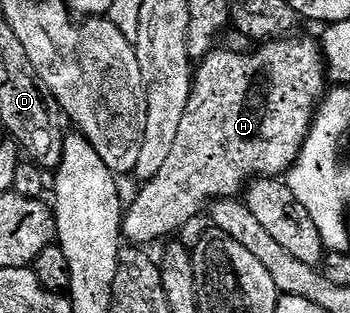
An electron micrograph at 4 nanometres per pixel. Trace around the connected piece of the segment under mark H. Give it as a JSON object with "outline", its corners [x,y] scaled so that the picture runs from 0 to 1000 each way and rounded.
{"outline":[[[823,121],[814,128],[777,128],[771,134],[751,134],[737,144],[740,153],[731,166],[626,166],[629,160],[606,160],[591,169],[589,179],[577,182],[566,195],[563,214],[554,220],[551,230],[551,252],[546,262],[546,297],[540,300],[540,339],[529,339],[529,367],[517,374],[517,406],[506,412],[506,441],[494,450],[494,482],[483,489],[483,508],[474,511],[471,530],[460,530],[460,543],[449,543],[449,556],[443,559],[434,575],[417,578],[406,591],[409,601],[400,607],[397,617],[386,626],[386,642],[366,649],[360,655],[354,684],[351,684],[351,748],[349,764],[354,770],[371,773],[377,783],[386,786],[431,786],[420,780],[431,780],[440,767],[466,767],[474,770],[480,760],[474,754],[489,754],[497,748],[509,728],[523,728],[531,722],[534,712],[543,709],[546,700],[554,696],[557,687],[566,684],[569,674],[589,668],[594,655],[617,639],[654,639],[671,629],[680,629],[686,617],[703,604],[709,585],[723,575],[737,575],[743,569],[797,569],[806,565],[811,556],[829,550],[831,537],[843,527],[843,508],[854,498],[854,479],[863,473],[866,457],[877,447],[877,435],[889,422],[889,396],[900,383],[900,361],[909,358],[914,332],[923,326],[923,313],[929,304],[929,278],[923,281],[923,268],[929,272],[929,195],[923,185],[923,169],[917,163],[917,141],[909,125],[900,128],[843,128],[846,121]]]}

